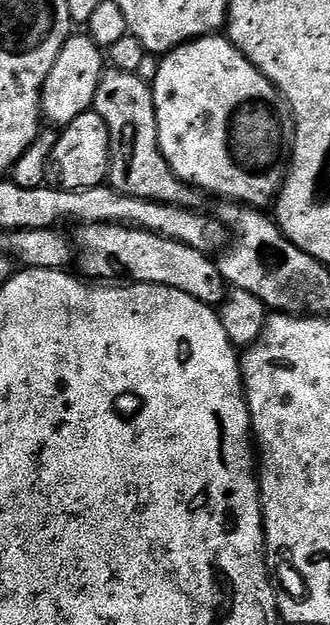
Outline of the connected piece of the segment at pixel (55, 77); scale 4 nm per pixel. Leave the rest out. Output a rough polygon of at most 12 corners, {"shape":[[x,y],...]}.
{"shape":[[86,33],[62,45],[40,96],[66,125],[96,102],[105,52]]}

